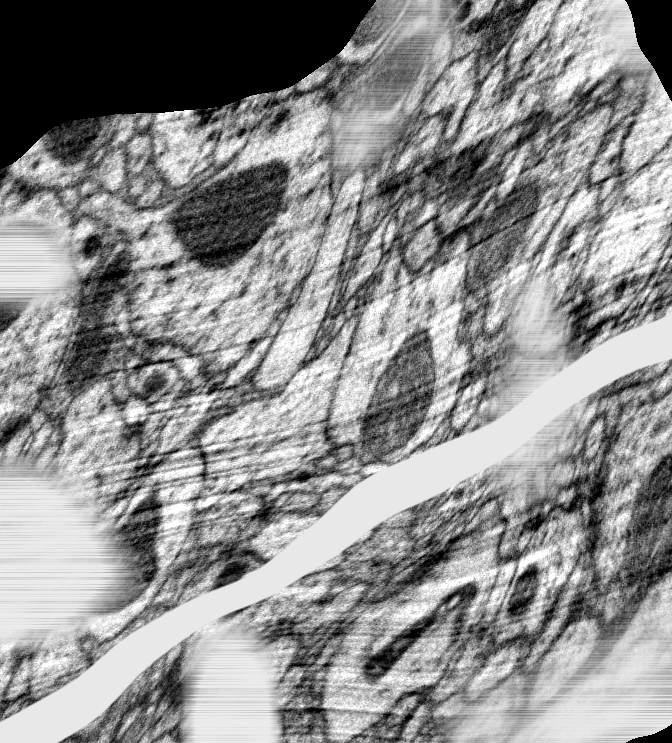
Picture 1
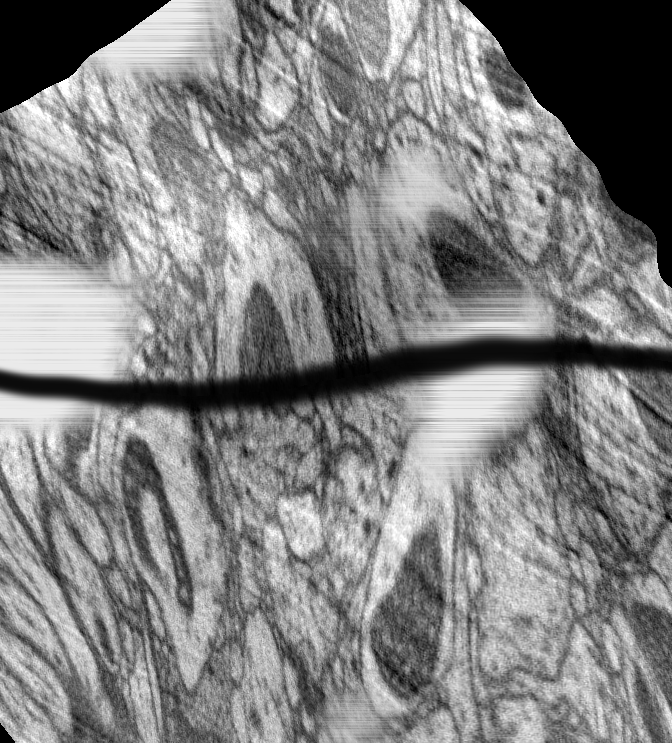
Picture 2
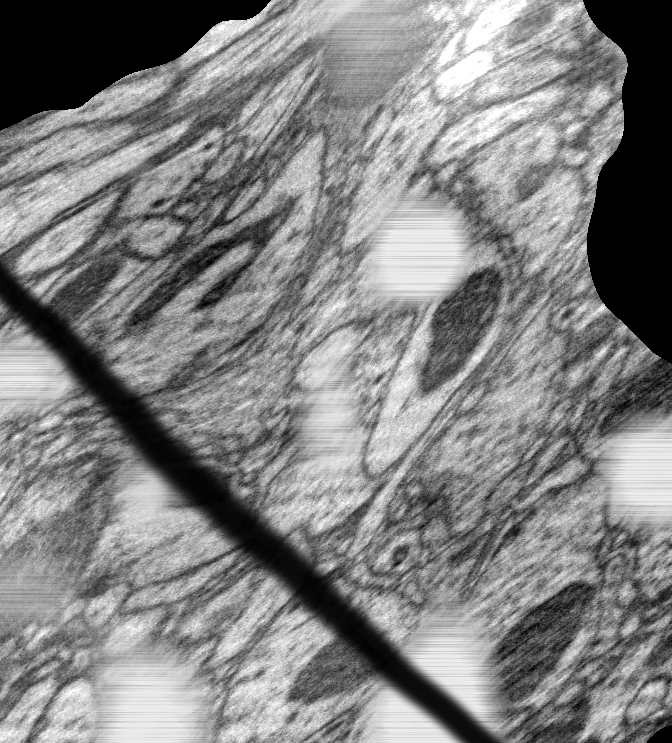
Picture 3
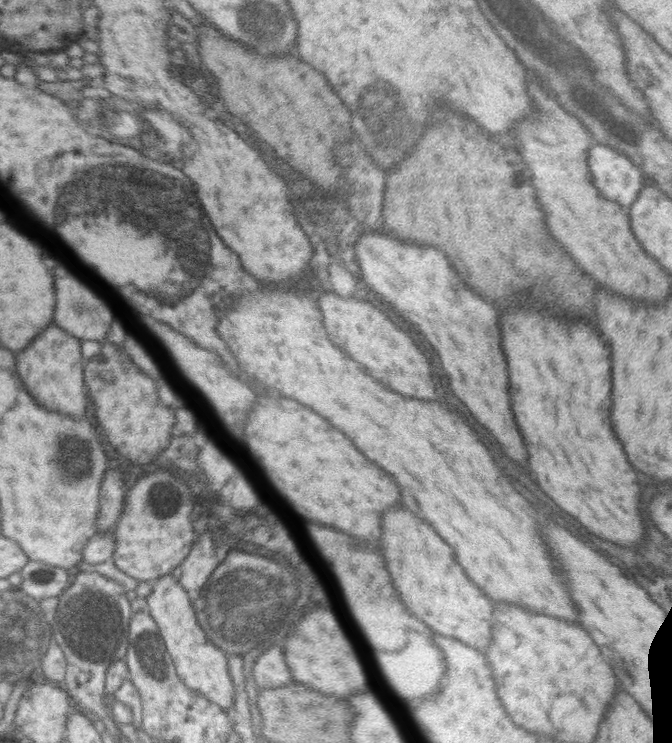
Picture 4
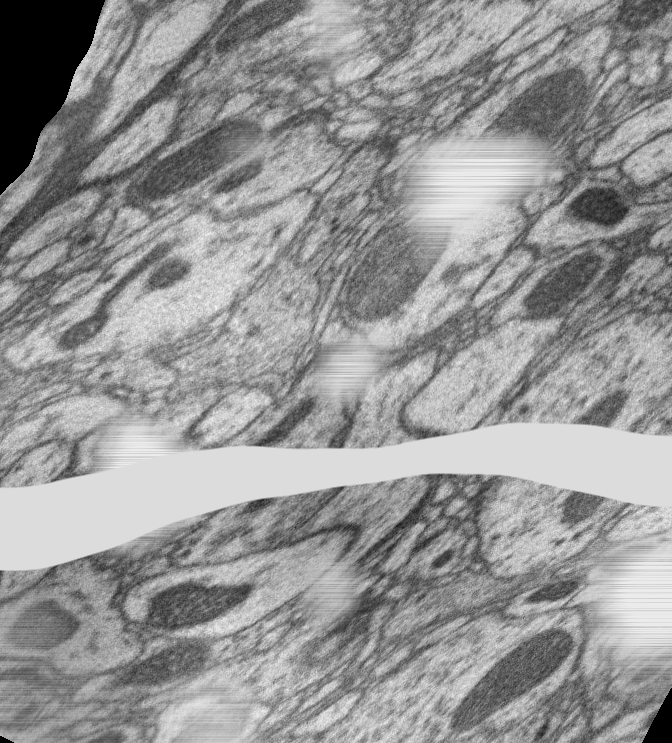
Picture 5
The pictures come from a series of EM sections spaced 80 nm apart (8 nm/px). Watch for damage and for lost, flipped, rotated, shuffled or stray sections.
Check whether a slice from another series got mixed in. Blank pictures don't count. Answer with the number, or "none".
4

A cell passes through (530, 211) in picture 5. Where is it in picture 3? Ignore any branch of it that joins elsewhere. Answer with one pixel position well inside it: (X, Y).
(102, 608)

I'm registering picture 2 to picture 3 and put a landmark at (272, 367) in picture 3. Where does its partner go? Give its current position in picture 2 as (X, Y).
(260, 497)

